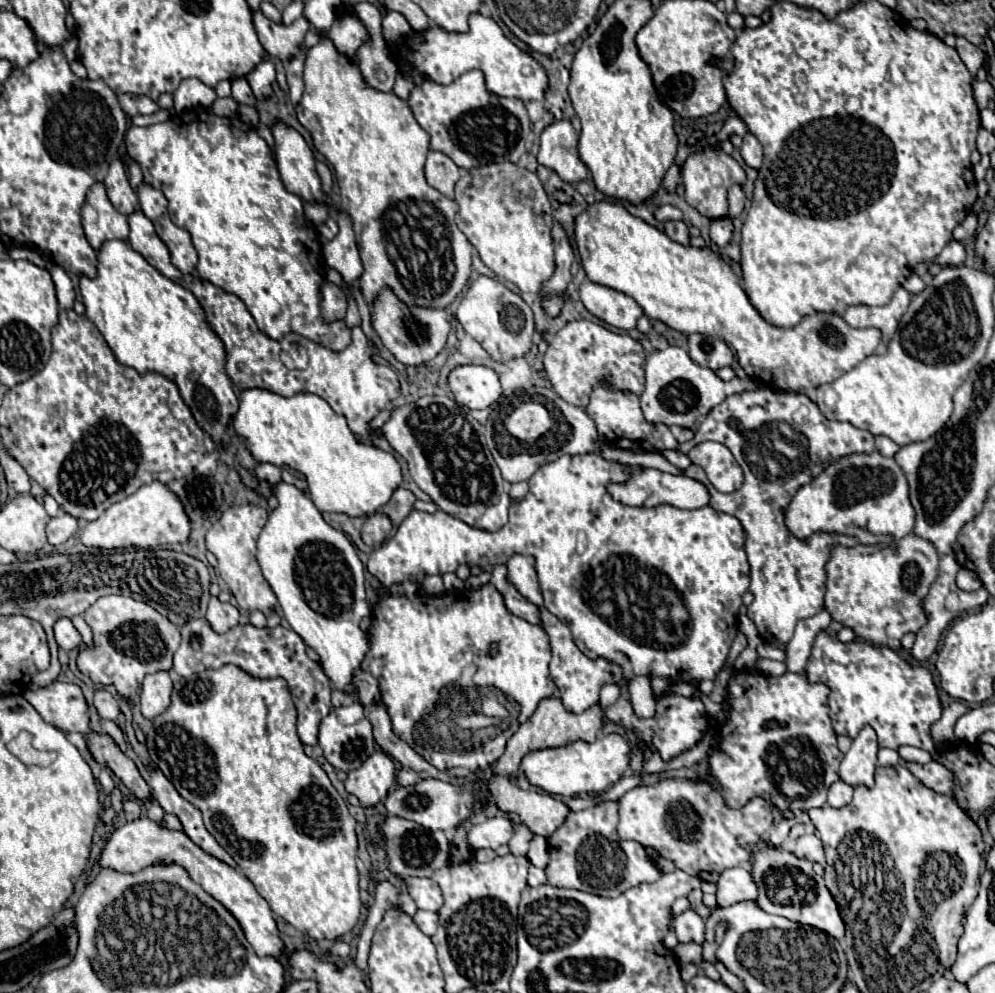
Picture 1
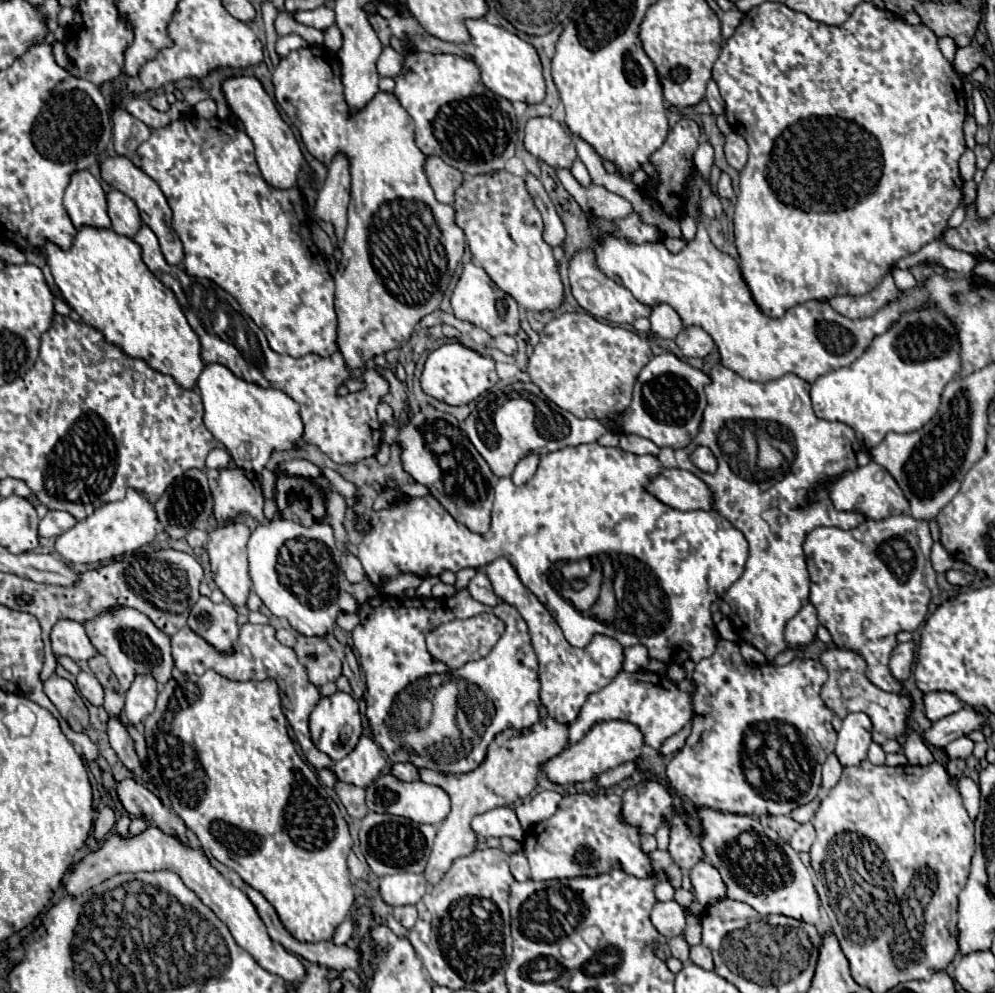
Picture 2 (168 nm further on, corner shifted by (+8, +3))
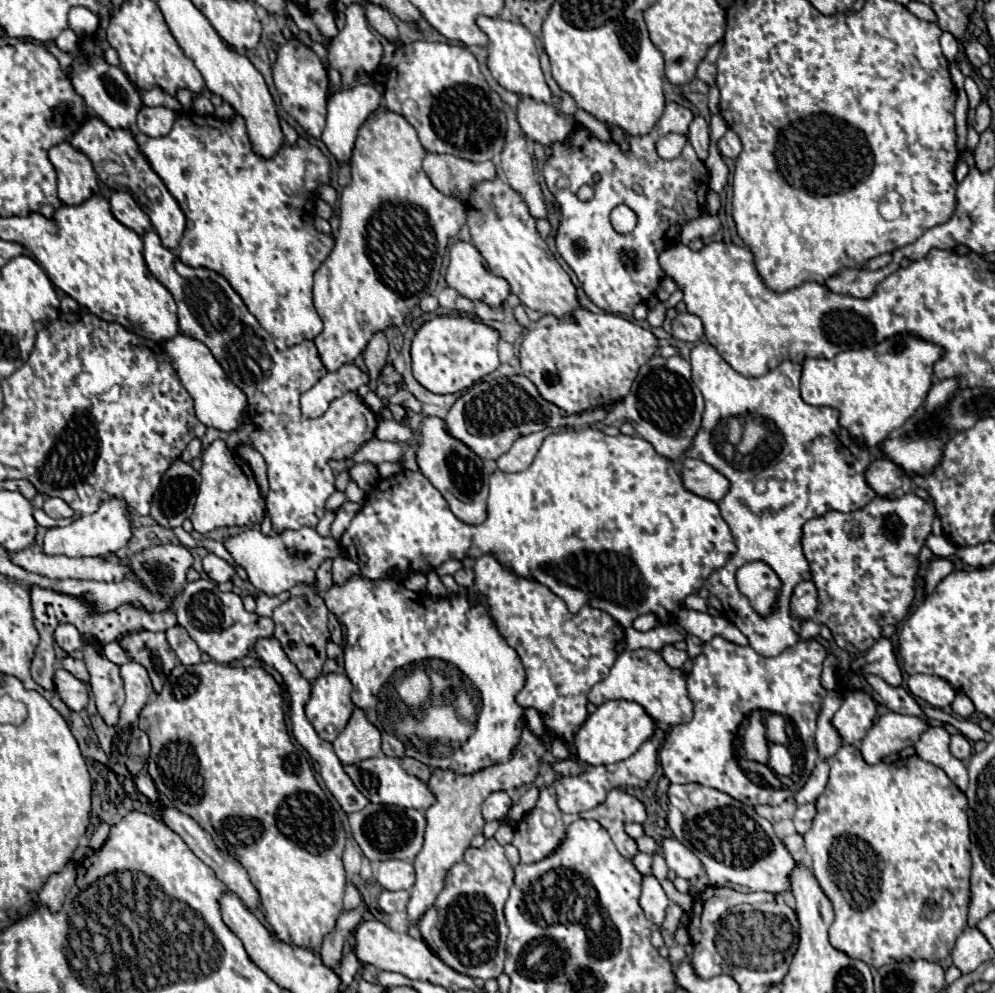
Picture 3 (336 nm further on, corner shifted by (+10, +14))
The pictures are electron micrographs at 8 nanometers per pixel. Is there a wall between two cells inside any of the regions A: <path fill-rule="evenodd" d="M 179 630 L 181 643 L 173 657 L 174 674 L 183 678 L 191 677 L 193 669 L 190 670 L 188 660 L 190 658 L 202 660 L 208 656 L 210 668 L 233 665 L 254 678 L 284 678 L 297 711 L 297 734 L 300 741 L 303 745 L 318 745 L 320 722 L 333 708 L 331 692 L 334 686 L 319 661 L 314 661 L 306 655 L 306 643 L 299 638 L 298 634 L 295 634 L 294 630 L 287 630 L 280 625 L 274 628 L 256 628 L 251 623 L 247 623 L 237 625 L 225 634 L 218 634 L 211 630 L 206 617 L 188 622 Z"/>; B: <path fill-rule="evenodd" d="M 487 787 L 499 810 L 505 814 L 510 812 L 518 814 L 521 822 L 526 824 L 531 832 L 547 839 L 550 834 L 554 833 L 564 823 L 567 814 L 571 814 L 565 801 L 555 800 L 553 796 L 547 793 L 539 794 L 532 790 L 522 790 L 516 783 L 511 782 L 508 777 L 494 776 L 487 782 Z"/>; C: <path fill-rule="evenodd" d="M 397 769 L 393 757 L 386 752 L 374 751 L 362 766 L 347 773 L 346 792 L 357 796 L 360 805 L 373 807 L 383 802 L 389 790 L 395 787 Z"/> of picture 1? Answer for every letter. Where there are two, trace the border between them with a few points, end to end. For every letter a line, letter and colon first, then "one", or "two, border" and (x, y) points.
A: one
B: one
C: one

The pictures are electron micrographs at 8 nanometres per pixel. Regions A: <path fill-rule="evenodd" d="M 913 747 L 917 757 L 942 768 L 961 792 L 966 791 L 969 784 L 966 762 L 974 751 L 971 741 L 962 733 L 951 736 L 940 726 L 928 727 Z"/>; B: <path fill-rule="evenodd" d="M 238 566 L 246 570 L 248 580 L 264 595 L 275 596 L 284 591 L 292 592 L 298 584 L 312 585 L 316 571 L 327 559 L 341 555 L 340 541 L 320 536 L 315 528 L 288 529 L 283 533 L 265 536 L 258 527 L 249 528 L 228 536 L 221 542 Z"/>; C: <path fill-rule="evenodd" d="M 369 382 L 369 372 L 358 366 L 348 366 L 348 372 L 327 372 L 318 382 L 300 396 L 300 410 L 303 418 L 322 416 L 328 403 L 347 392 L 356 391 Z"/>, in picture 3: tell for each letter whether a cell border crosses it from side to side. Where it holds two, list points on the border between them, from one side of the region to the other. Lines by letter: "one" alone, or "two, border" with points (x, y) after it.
A: two, border (951, 736), (948, 742), (949, 751), (965, 762)
B: one
C: one

